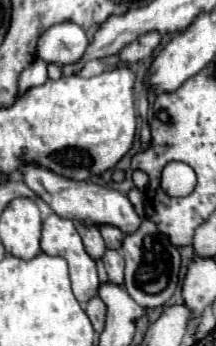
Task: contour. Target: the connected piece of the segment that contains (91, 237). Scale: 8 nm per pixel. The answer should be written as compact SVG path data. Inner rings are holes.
M77 224L77 230L79 230L79 236L83 240L83 246L85 246L85 252L93 258L93 260L99 260L103 254L105 254L105 242L99 234L99 230L95 226L91 228L85 228L81 224Z

